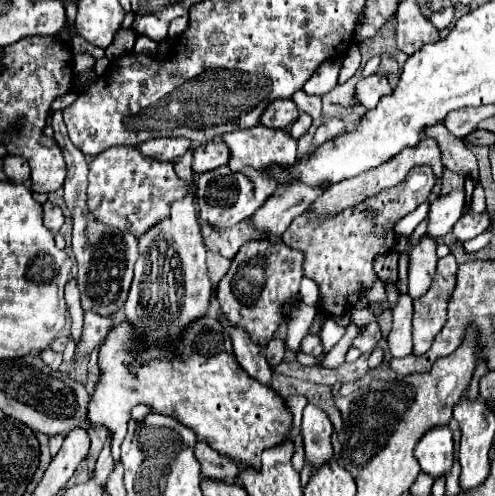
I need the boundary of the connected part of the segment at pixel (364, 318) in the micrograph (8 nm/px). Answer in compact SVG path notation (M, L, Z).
M367 306L363 310L351 310L351 322L357 326L367 326L373 320L373 310Z

